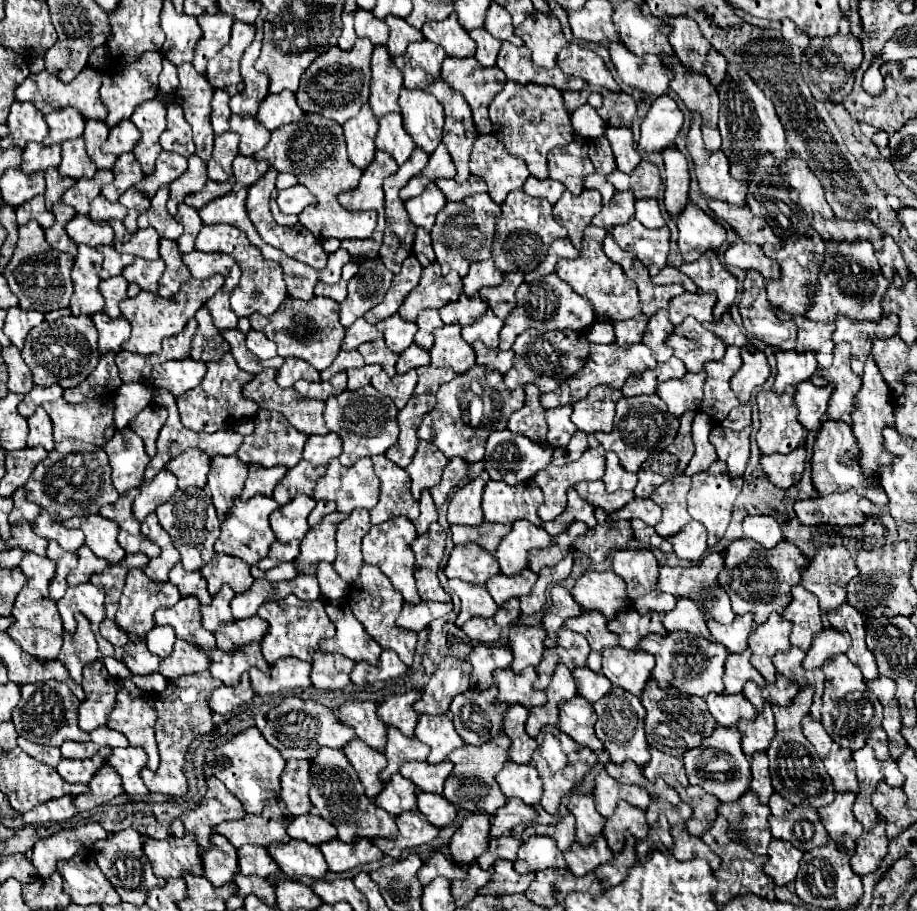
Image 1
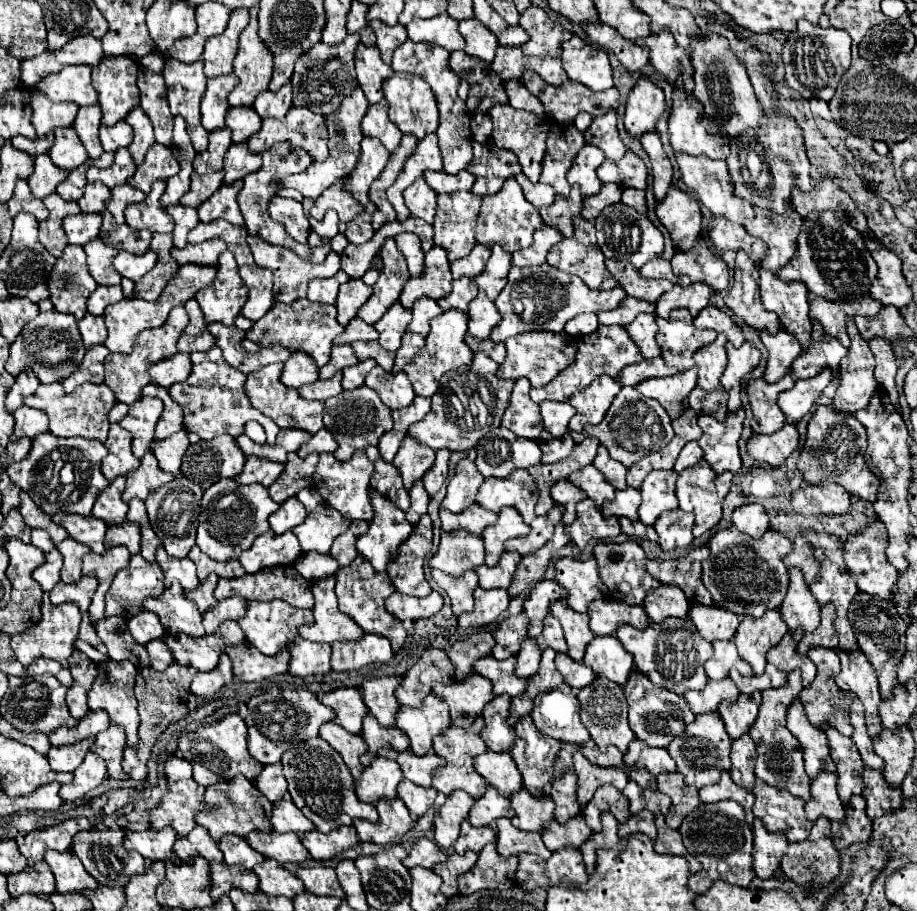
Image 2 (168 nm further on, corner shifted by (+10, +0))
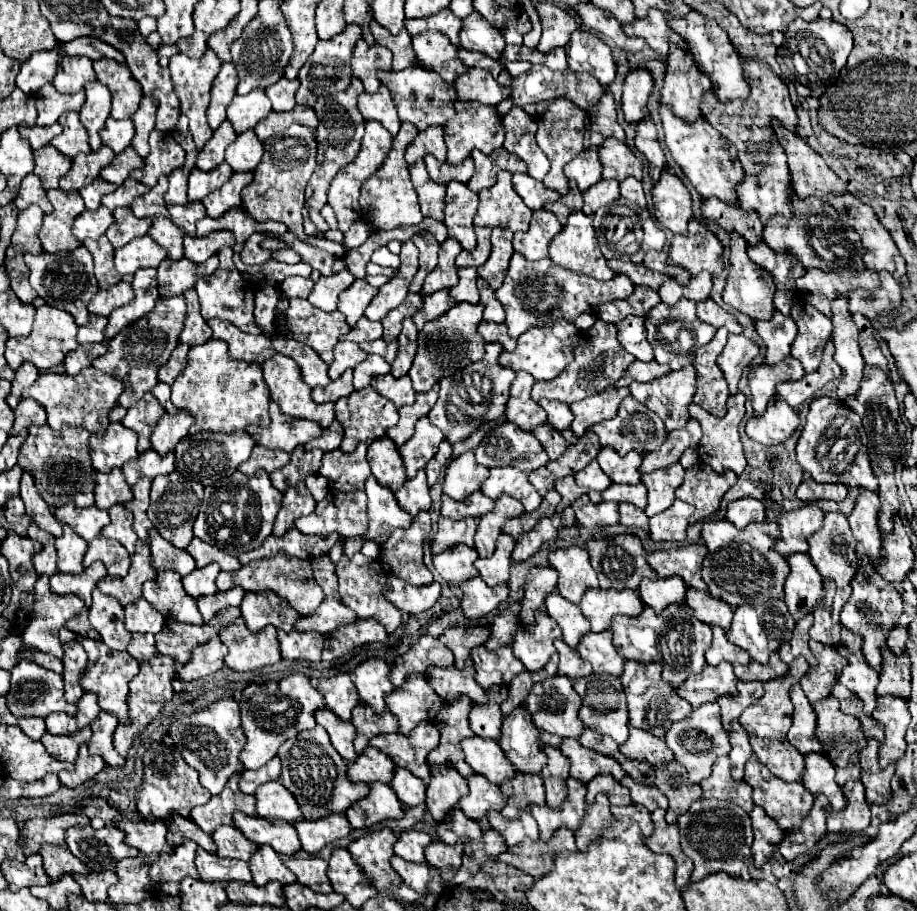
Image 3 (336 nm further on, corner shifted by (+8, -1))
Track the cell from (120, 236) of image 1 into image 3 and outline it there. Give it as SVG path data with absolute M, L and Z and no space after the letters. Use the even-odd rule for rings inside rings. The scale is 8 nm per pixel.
M118 208L114 210L114 224L106 230L106 236L114 248L122 248L130 244L134 238L146 236L150 226L150 218L136 218L130 208Z

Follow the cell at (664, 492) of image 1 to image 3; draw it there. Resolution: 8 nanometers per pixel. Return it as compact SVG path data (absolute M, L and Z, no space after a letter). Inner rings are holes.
M676 462L670 468L660 468L654 470L646 476L642 476L642 484L648 490L648 506L646 506L646 516L652 518L658 512L664 512L676 498L674 492L682 484L684 478L684 468Z

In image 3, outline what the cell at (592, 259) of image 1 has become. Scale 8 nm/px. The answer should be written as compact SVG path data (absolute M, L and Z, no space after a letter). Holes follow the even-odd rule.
M580 210L570 214L568 224L550 242L550 260L556 266L598 280L608 280L614 276L604 254L600 252L596 232L592 228L592 216L586 216Z

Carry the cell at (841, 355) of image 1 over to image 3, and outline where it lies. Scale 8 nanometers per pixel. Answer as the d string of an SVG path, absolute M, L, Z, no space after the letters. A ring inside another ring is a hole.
M804 302L792 304L792 318L798 324L798 336L792 344L792 356L802 362L805 373L820 366L822 352L832 342L832 320Z

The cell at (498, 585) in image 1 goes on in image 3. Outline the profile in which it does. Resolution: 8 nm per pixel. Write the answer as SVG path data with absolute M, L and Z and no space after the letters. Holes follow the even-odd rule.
M502 534L502 538L498 538L496 542L496 550L492 554L492 558L478 558L474 562L474 566L478 568L482 580L488 586L500 586L508 582L510 576L510 554L516 546L516 540Z

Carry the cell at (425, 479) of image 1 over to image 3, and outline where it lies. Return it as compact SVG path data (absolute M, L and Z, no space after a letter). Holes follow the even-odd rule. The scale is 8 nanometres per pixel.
M420 418L416 422L414 436L400 448L400 456L406 468L406 478L414 478L418 470L424 470L430 458L438 452L438 444L444 440L442 432L434 428L428 418Z

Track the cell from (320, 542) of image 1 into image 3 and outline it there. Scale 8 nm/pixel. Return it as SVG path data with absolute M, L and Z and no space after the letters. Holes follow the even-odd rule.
M330 492L322 502L316 504L312 514L298 518L296 528L302 534L314 534L322 538L328 538L332 532L338 532L342 538L364 536L368 528L366 494Z

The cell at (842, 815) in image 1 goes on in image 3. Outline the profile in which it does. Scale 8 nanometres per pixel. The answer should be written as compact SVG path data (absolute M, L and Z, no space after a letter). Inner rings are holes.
M808 754L806 756L806 770L802 776L802 782L810 794L818 796L824 794L830 800L832 810L842 810L846 806L846 798L842 794L842 788L834 780L834 766L830 760L822 754Z

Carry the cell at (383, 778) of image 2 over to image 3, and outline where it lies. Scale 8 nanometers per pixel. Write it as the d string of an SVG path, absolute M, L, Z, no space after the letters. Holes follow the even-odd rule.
M368 746L364 750L364 754L360 754L354 764L348 764L348 778L352 782L390 784L394 778L394 768L396 768L394 762L390 762L390 758L386 754Z

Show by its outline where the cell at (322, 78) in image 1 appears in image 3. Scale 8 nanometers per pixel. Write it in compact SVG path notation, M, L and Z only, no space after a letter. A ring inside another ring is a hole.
M350 24L346 26L346 30L338 36L334 36L332 40L326 42L318 42L314 54L308 58L306 66L302 66L298 80L300 80L300 88L296 92L296 102L300 106L314 106L314 102L318 102L318 98L326 96L326 94L336 94L340 90L346 90L346 86L350 86L350 78L352 78L352 52L356 42L362 38L360 26Z

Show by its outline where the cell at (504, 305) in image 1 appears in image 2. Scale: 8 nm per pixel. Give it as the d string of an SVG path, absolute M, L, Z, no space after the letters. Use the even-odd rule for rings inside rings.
M500 245L492 247L492 255L484 267L484 273L480 273L478 277L474 277L472 281L486 291L486 295L494 301L500 293L500 289L504 289L504 281L508 275L508 269L512 267L512 253L504 251Z

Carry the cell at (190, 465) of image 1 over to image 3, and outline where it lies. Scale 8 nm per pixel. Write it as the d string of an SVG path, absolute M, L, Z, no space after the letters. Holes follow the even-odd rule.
M180 410L176 416L164 414L158 420L158 424L150 436L152 448L158 450L158 454L174 452L174 446L188 434L192 424L194 424L194 418L186 410Z

